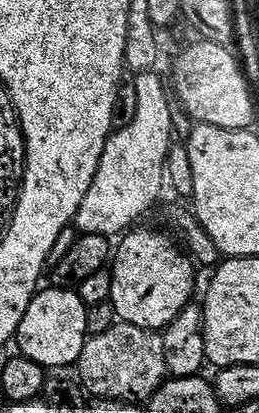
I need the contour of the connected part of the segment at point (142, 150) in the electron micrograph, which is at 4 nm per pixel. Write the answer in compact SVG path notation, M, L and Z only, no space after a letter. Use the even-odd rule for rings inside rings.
M148 72L134 79L135 115L124 130L116 129L107 139L99 171L75 214L73 226L75 230L80 230L80 235L112 236L118 230L126 231L134 227L134 222L158 200L163 188L165 190L165 169L169 157L167 149L171 146L171 110L167 107L169 94L164 79L159 79L157 75Z

